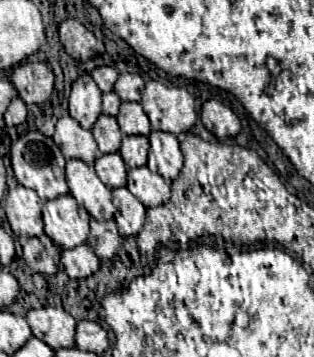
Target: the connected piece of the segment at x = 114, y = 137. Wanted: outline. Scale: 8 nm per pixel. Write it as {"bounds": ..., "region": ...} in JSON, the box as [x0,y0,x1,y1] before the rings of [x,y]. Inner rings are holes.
{"bounds":[91,114,123,154],"region":[[[101,114],[91,132],[93,132],[93,136],[95,136],[97,144],[99,144],[99,150],[101,150],[103,154],[119,152],[123,134],[121,134],[121,130],[119,130],[119,126],[117,126],[117,120],[115,120],[113,116]]]}

